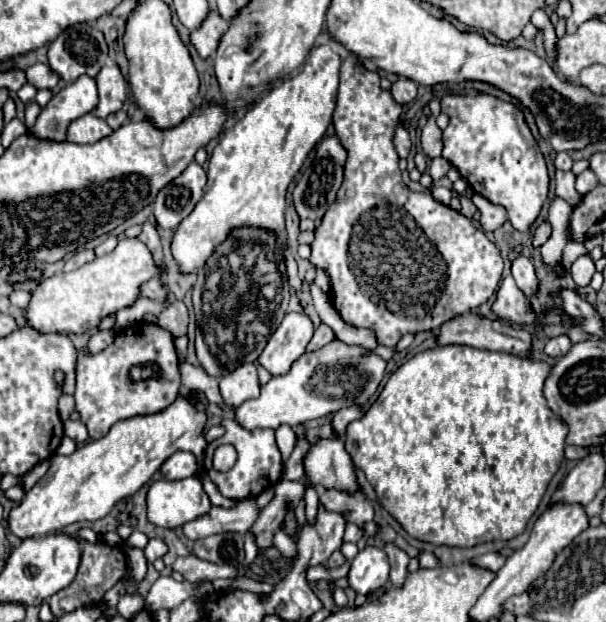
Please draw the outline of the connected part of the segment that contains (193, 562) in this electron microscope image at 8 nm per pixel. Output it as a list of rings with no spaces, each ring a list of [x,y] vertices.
[[[193,554],[185,558],[177,558],[173,564],[173,571],[181,572],[185,580],[195,582],[195,580],[215,580],[215,578],[235,578],[235,568],[233,566],[217,566],[211,562],[205,562]]]

